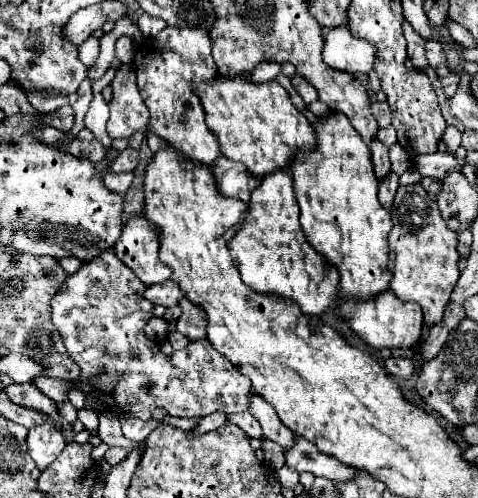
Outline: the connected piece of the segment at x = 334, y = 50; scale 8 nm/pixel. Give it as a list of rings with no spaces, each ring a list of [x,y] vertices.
[[[347,27],[329,29],[323,37],[323,61],[333,67],[353,75],[365,75],[373,69],[375,47],[363,39],[351,35]]]

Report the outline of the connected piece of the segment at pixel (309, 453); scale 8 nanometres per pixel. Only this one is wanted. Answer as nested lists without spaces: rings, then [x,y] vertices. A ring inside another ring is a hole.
[[[295,437],[295,443],[285,449],[285,465],[297,469],[299,473],[309,471],[315,477],[325,477],[331,481],[349,481],[357,473],[357,469],[341,465],[341,461],[321,453],[313,443],[301,437]]]

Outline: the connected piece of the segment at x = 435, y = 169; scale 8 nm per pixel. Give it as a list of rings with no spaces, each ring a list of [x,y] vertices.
[[[443,151],[421,155],[415,161],[415,169],[421,173],[421,177],[433,177],[437,181],[441,181],[443,175],[445,175],[445,171],[451,169],[451,167],[459,169],[461,163],[457,161],[457,157],[453,157],[449,153],[443,153]]]

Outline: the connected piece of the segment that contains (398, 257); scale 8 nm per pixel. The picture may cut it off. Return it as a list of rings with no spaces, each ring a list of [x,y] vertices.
[[[419,183],[397,189],[391,219],[395,223],[389,233],[389,269],[393,273],[391,291],[399,299],[419,303],[425,323],[435,325],[441,321],[449,295],[459,279],[457,233],[445,225],[437,203]]]

